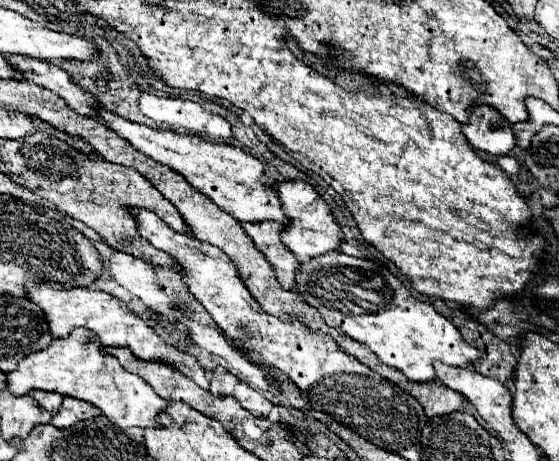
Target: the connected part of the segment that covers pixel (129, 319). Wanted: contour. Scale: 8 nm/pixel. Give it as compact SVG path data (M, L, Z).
M31 283L31 285L27 285L27 297L31 301L35 301L45 311L45 317L47 317L47 323L49 323L53 337L67 337L75 327L87 327L99 335L103 345L129 347L143 361L165 361L167 365L171 365L175 369L183 369L183 371L191 373L191 379L201 389L209 387L207 373L199 365L195 355L183 353L177 347L167 345L143 317L139 317L123 301L119 301L117 297L113 297L109 293L103 293L97 289L85 289L85 287L59 291L59 289L45 285L45 283Z

